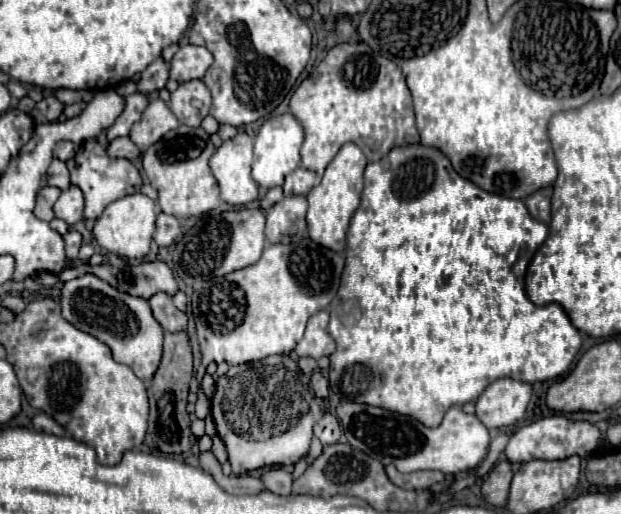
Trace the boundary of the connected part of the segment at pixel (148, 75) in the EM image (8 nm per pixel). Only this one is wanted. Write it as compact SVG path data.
M157 57L141 75L141 81L139 81L139 91L141 93L153 93L153 91L161 91L165 87L169 79L169 69L167 69L167 63L163 61L163 57Z

